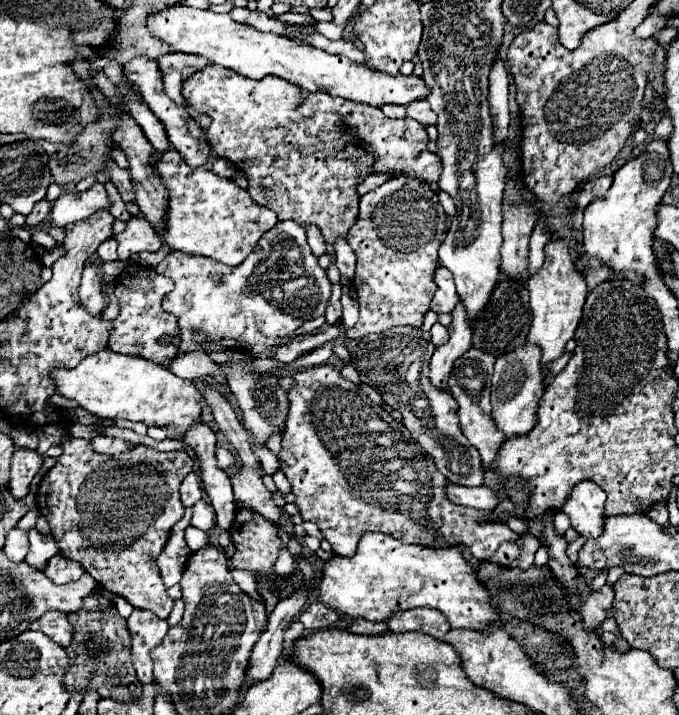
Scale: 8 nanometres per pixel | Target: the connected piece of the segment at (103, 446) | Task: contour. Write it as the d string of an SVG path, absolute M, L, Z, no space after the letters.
M95 437L91 441L91 445L97 453L105 453L105 455L119 455L119 453L131 451L135 447L133 443L127 443L123 439L115 439L115 437Z

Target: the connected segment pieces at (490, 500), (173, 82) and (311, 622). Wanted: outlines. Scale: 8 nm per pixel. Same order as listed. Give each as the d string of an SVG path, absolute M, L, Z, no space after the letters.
M449 483L445 491L449 501L455 505L465 505L481 511L493 511L493 507L497 507L497 493L489 491L489 487L461 487Z
M175 71L175 73L169 73L169 75L163 75L163 83L165 83L165 93L179 105L179 107L185 107L185 99L181 95L181 75Z
M309 603L299 617L299 621L305 625L305 629L311 629L311 631L325 629L325 627L333 625L337 619L339 619L339 613L323 603Z

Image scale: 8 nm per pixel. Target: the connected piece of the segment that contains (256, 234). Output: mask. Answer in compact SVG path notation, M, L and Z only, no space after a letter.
M173 149L162 156L155 169L169 191L163 241L175 251L211 257L229 267L237 267L237 263L243 263L255 249L261 235L277 223L277 215L271 209L257 205L249 193L239 189L231 179L221 179L205 167L189 167Z

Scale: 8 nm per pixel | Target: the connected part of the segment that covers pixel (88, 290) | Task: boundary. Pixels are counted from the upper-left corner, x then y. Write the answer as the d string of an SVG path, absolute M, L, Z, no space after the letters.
M89 263L83 271L79 299L81 299L81 305L93 315L99 315L107 305L107 299L103 293L103 277L99 275L99 267L93 263Z

